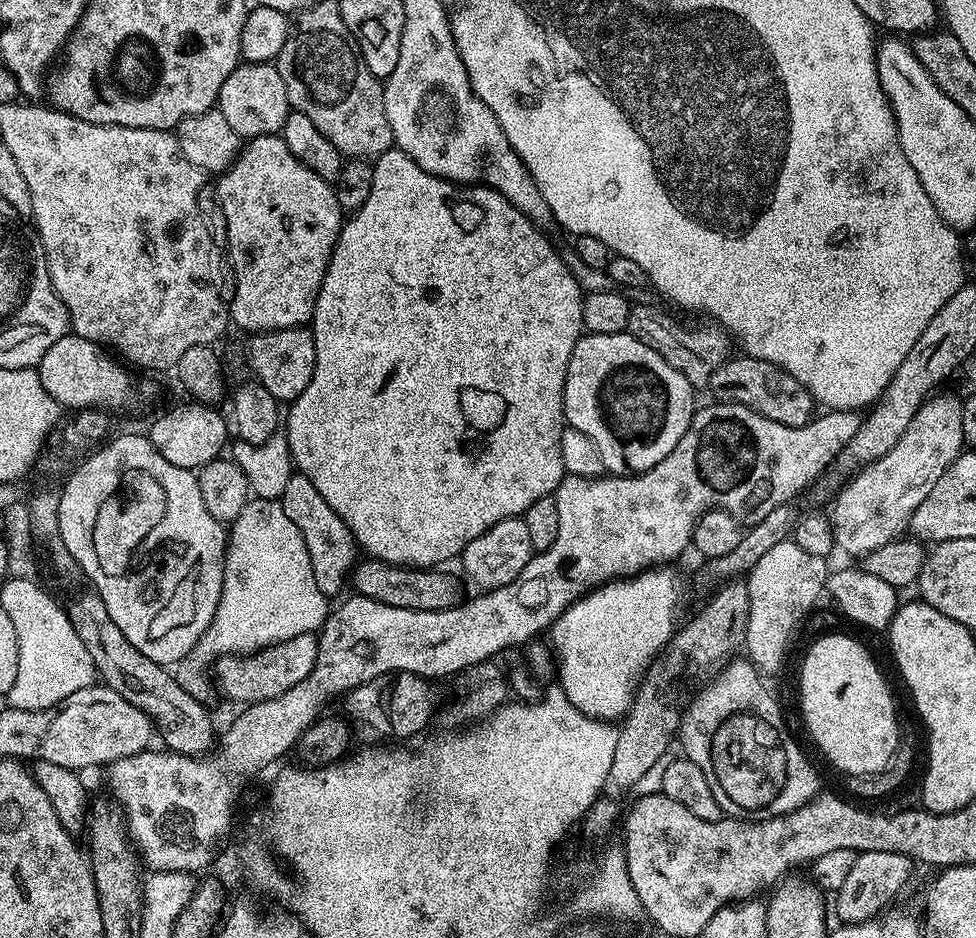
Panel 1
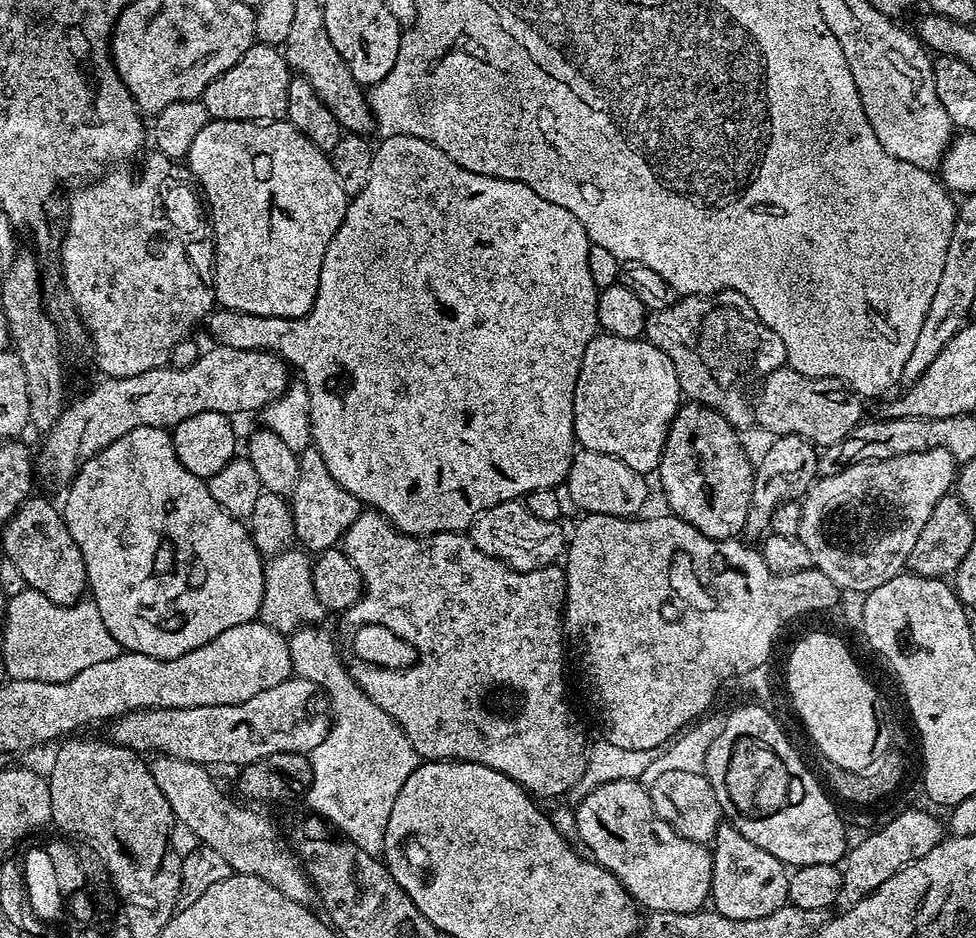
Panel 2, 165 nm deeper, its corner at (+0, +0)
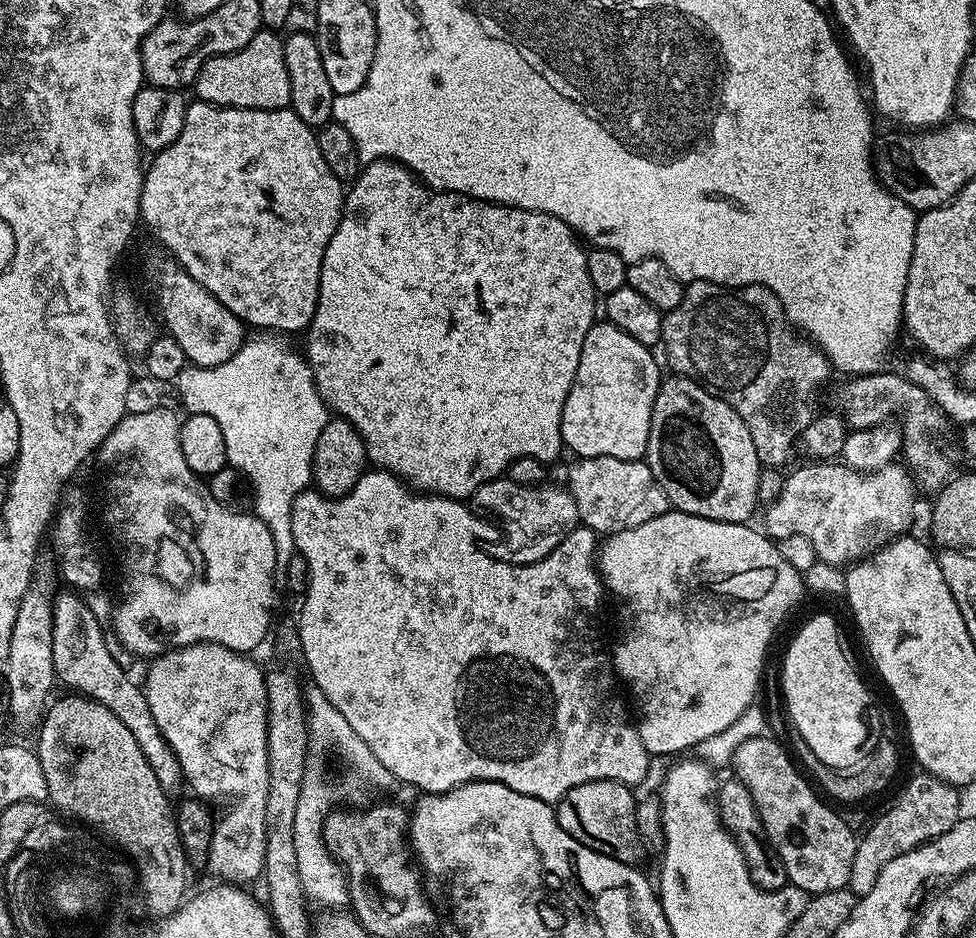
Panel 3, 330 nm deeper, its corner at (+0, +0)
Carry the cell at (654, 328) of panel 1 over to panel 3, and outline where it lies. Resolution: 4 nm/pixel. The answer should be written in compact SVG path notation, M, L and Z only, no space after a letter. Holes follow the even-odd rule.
M705 280L691 281L685 287L682 302L678 302L678 306L674 306L674 310L670 310L664 316L663 348L665 354L668 355L668 364L672 367L671 371L675 375L685 376L701 384L707 392L714 394L719 400L729 404L742 418L742 422L746 422L746 426L750 430L750 438L754 438L754 450L758 450L758 458L761 465L779 469L785 467L784 463L791 458L792 451L797 451L800 436L810 426L812 417L817 415L816 395L819 394L820 387L828 380L830 365L828 359L824 356L823 350L816 347L811 340L805 338L788 323L784 307L781 306L779 298L769 288L763 288L761 284L748 284L742 289L733 290L725 285L711 284Z

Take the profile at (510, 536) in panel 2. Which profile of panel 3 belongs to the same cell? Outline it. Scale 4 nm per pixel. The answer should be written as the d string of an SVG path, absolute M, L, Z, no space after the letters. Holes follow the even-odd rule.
M507 478L491 480L478 486L471 496L470 512L475 519L477 516L500 531L504 540L498 541L490 552L496 559L509 560L511 564L533 564L546 558L580 524L572 493L564 486L555 488L551 482L515 484Z

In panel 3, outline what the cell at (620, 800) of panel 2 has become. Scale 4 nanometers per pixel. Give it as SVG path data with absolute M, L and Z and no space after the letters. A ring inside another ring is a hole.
M599 780L574 786L574 790L570 790L555 805L555 810L562 830L582 842L582 846L632 866L646 850L641 830L636 825L637 803L637 797L629 785L613 780Z

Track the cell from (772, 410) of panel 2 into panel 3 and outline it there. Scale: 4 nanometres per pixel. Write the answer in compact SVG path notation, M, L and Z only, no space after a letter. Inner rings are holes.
M881 370L857 375L840 392L838 411L844 417L849 429L872 428L885 421L898 419L898 427L903 436L902 460L913 481L921 493L936 494L953 479L956 468L956 456L948 449L948 427L950 421L931 400L928 391L915 379L907 380L896 372Z

